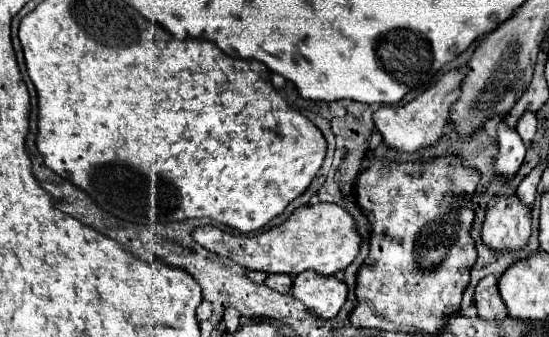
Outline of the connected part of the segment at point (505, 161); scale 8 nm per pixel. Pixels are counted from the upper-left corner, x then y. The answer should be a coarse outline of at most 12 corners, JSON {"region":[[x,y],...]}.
{"region":[[499,121],[495,171],[513,177],[525,157],[515,127]]}

